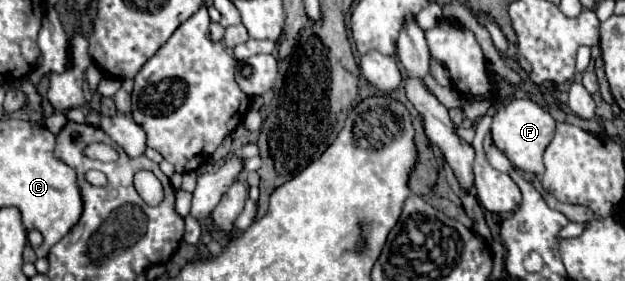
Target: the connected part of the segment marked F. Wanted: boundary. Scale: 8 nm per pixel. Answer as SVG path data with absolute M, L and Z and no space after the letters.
M523 97L523 99L513 99L511 103L503 105L491 123L491 133L493 141L499 151L521 171L541 175L545 171L543 167L543 151L551 143L555 135L555 119L545 111L537 101Z

